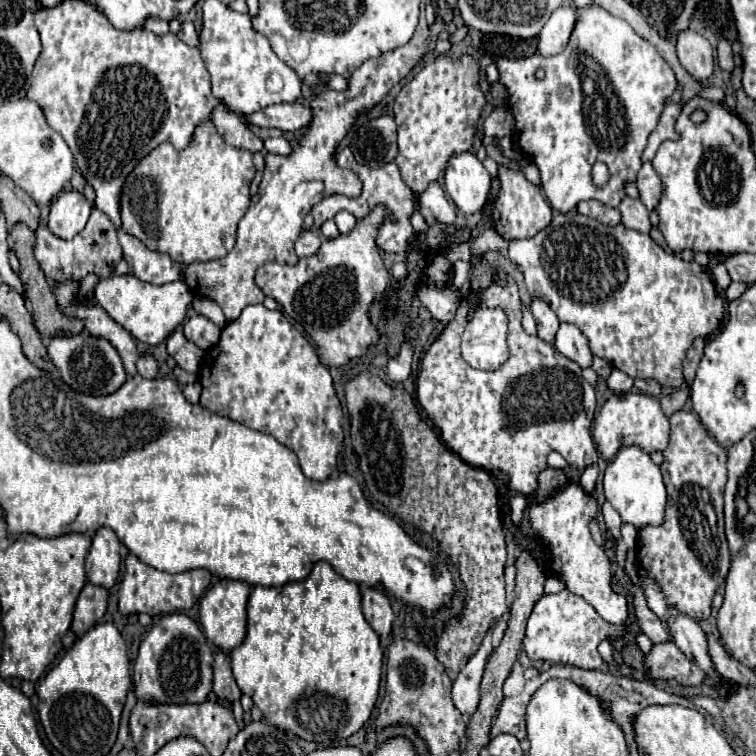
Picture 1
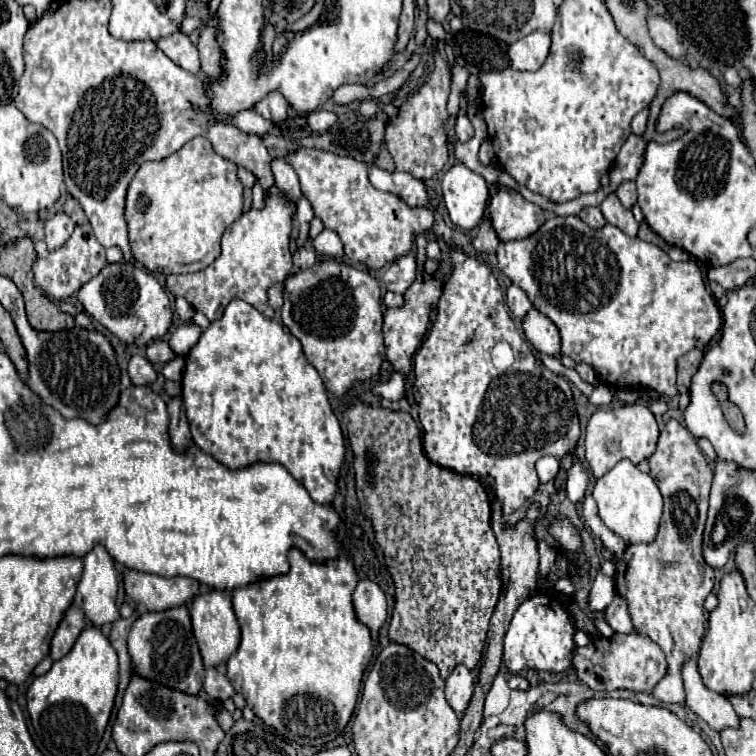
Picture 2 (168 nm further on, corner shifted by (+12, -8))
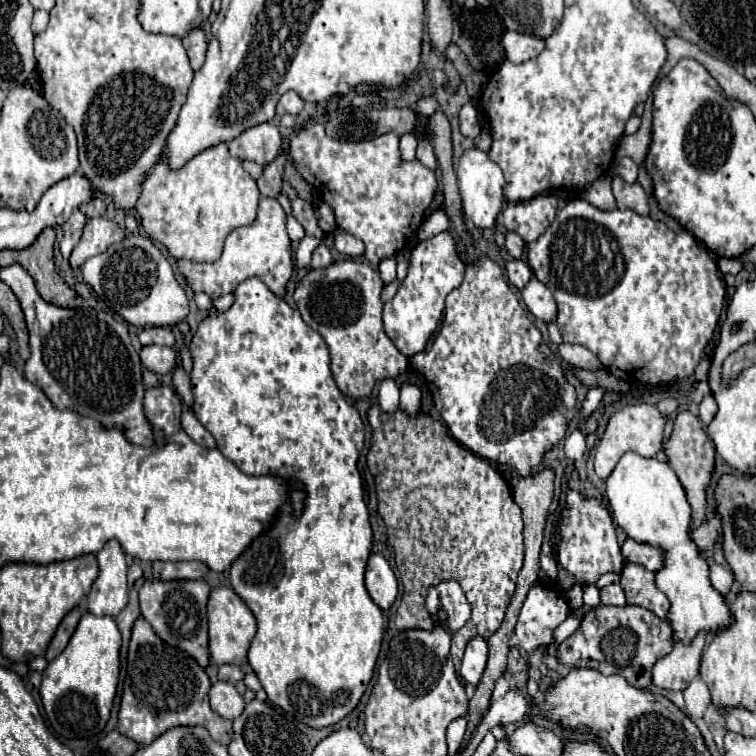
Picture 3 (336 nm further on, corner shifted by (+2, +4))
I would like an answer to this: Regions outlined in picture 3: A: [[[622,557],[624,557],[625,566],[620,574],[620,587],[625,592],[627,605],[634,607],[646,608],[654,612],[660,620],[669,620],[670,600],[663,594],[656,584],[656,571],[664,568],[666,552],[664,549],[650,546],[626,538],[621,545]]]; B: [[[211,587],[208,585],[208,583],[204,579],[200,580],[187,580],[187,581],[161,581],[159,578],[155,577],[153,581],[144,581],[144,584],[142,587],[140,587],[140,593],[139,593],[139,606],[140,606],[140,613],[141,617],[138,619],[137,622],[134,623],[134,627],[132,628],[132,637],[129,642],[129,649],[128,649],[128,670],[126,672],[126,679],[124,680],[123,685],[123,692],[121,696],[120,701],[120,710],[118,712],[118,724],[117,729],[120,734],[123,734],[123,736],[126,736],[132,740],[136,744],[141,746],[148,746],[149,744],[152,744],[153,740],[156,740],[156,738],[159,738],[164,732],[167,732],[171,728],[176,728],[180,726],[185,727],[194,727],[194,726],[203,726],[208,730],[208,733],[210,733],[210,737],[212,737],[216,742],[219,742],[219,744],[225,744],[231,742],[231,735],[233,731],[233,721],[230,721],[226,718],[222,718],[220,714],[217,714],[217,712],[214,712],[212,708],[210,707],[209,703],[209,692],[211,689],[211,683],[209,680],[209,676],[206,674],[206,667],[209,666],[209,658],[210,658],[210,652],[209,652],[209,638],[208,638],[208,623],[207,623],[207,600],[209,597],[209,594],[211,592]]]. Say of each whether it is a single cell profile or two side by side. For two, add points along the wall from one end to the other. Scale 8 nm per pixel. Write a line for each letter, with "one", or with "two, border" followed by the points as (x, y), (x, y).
A: two, border (625, 563), (628, 561), (641, 563), (648, 569), (655, 571)
B: two, border (142, 616), (151, 629), (165, 643), (183, 651), (204, 669)

